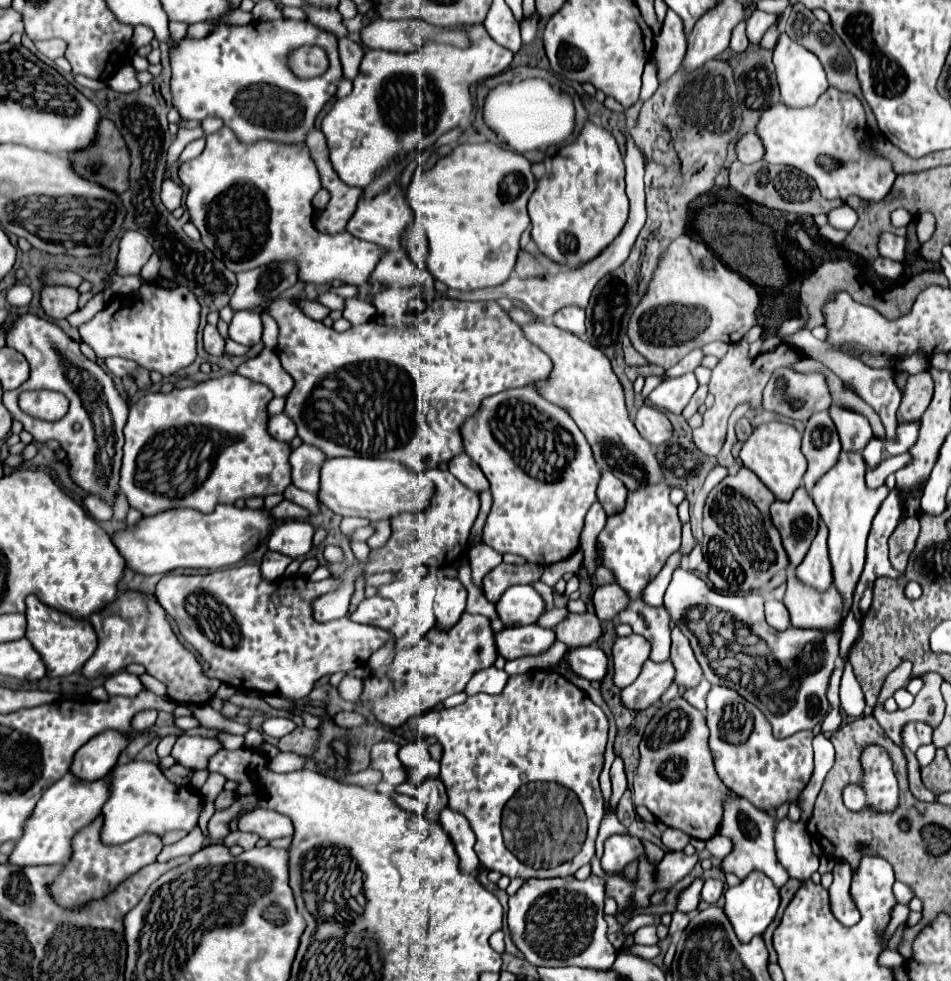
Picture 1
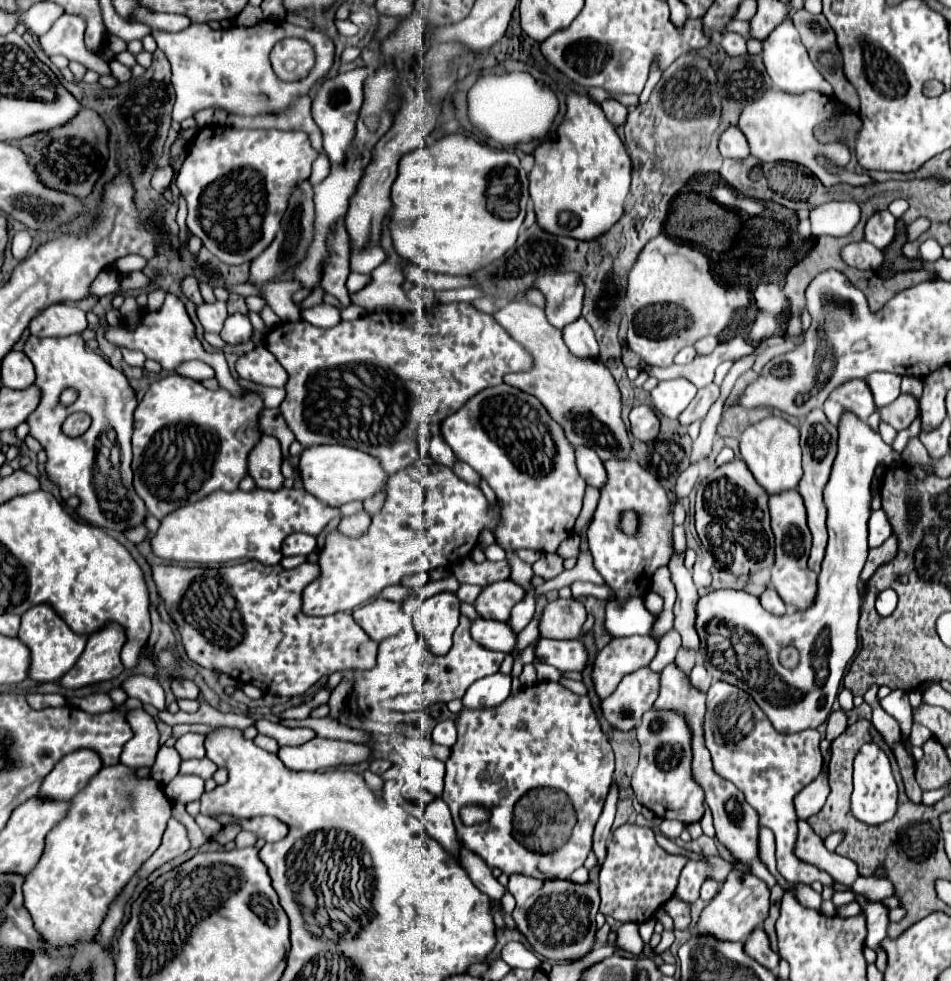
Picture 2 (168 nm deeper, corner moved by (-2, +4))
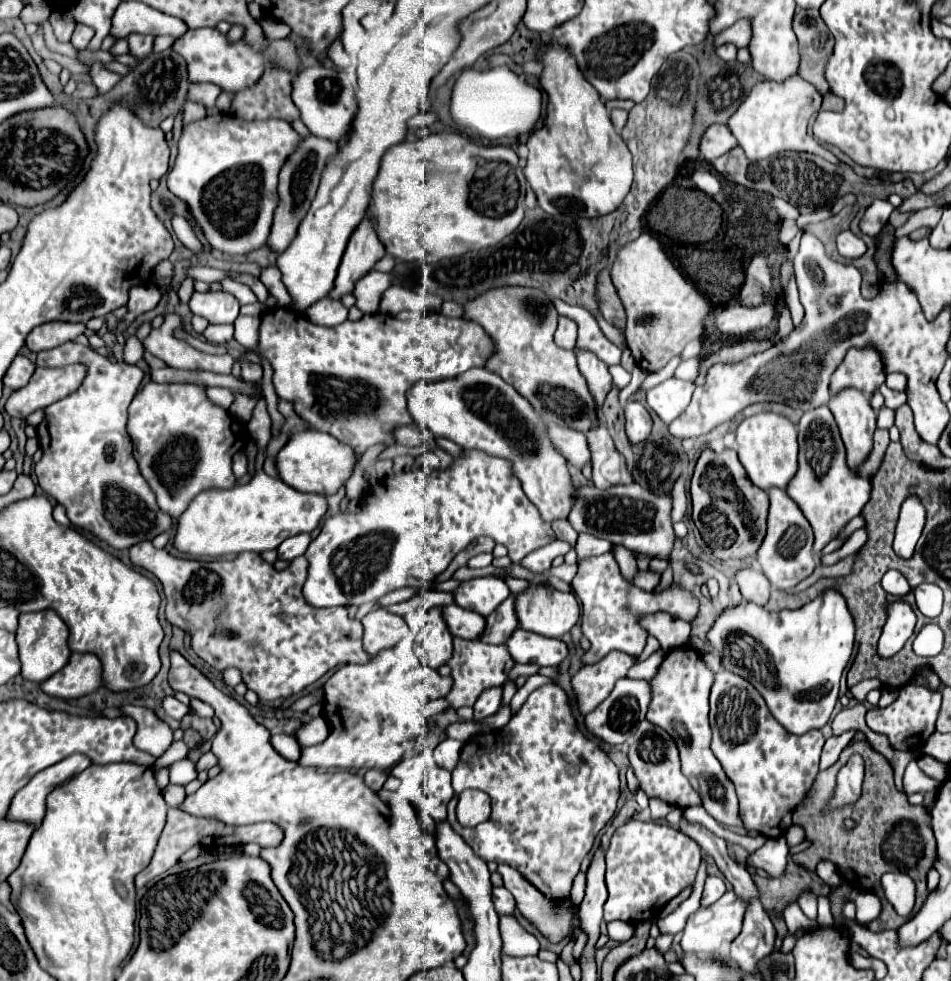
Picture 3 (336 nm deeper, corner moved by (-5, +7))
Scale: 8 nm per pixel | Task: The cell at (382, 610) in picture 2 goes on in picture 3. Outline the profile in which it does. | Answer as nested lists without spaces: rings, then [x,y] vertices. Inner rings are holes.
[[[378,607],[368,615],[364,615],[362,625],[364,625],[364,649],[370,655],[394,647],[408,633],[406,621],[384,607]]]

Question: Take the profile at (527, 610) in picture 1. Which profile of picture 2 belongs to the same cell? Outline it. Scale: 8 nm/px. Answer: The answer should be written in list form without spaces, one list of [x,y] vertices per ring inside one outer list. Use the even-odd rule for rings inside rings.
[[[501,580],[485,586],[481,594],[475,600],[475,610],[481,618],[491,618],[499,622],[507,622],[511,608],[523,598],[525,590],[511,582],[511,580]]]

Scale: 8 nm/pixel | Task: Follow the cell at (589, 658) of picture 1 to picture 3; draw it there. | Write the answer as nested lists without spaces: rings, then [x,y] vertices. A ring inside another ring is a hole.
[[[516,629],[506,643],[510,655],[518,663],[536,665],[560,665],[568,657],[568,645],[562,639],[540,637],[524,629]]]

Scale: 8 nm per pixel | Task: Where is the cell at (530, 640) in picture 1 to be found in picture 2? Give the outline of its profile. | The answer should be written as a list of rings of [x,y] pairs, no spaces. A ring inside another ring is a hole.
[[[473,620],[469,634],[473,636],[475,642],[479,642],[481,646],[489,648],[489,650],[499,650],[505,654],[511,654],[517,642],[517,636],[511,632],[511,628],[507,624],[497,624],[497,620]]]

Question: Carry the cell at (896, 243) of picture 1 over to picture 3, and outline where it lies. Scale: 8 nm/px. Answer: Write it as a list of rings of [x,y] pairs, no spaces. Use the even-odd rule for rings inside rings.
[[[874,201],[874,203],[866,209],[866,213],[864,213],[864,217],[862,217],[862,221],[860,221],[860,229],[862,229],[866,235],[870,235],[870,237],[880,235],[880,231],[882,231],[884,225],[888,223],[888,217],[890,217],[892,209],[894,209],[894,207],[892,207],[888,201]]]

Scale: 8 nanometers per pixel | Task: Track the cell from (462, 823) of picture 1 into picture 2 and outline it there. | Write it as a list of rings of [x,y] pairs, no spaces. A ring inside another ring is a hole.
[[[461,848],[461,866],[467,870],[471,882],[473,882],[483,894],[487,894],[487,896],[489,896],[491,900],[495,900],[495,902],[503,898],[505,886],[501,886],[501,884],[493,878],[489,866],[487,866],[479,856],[473,856],[473,852],[465,852],[465,848]]]

